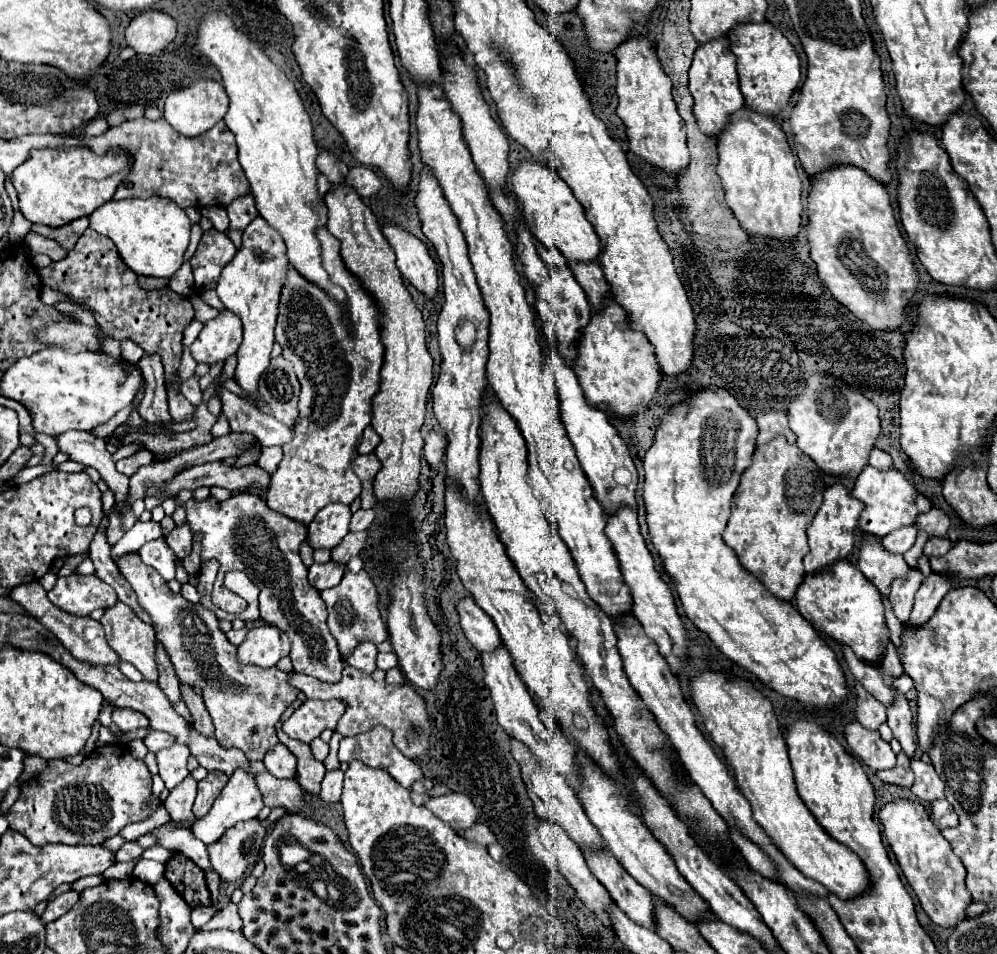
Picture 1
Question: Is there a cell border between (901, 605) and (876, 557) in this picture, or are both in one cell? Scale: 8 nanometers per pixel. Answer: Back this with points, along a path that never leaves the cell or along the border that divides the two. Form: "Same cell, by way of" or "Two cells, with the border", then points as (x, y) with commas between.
Two cells, with the border (888, 597), (891, 590), (892, 582), (894, 580), (903, 579), (903, 577), (906, 577), (911, 569)

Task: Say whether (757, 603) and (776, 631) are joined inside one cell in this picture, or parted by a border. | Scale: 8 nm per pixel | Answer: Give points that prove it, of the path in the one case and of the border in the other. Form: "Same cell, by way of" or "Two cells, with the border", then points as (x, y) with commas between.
Same cell, by way of (786, 625)

